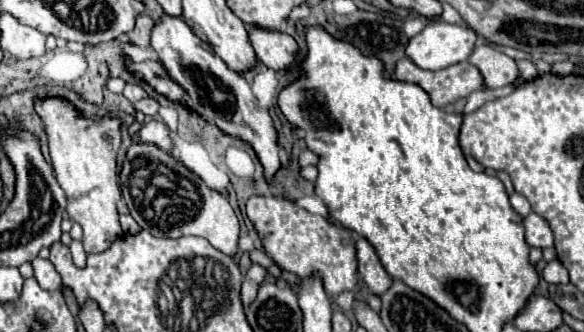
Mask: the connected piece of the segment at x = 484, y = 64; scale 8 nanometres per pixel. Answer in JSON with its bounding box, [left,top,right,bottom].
[468,46,520,88]

